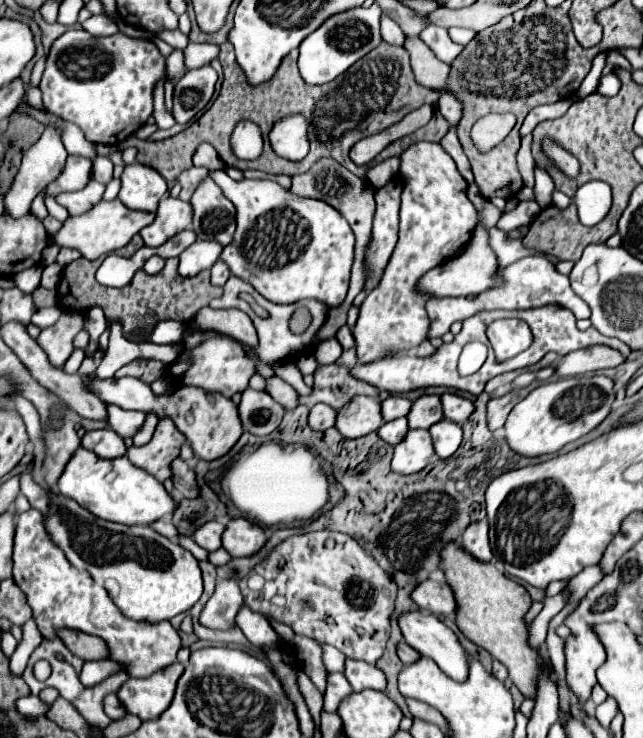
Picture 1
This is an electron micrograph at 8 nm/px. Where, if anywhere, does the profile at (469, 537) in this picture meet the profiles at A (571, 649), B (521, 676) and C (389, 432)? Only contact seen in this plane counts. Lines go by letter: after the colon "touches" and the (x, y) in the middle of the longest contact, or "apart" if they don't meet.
A: apart
B: touches (472, 554)
C: apart

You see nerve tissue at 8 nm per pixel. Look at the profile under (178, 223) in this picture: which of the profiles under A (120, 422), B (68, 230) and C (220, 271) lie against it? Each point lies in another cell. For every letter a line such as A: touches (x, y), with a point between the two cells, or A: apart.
A: apart
B: touches (150, 224)
C: apart

